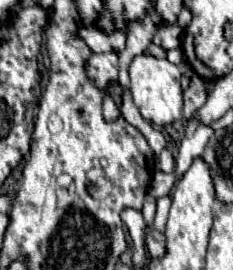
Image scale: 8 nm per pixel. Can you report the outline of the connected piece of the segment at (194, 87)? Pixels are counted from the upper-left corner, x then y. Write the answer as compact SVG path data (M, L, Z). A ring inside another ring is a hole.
M198 75L190 77L190 85L184 91L184 119L192 119L194 111L200 109L204 105L206 99L206 89L204 89L204 79L200 79Z

